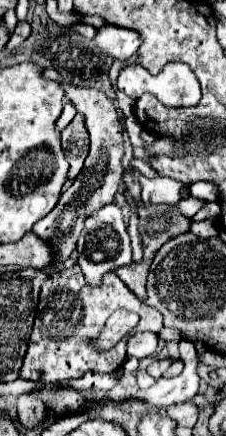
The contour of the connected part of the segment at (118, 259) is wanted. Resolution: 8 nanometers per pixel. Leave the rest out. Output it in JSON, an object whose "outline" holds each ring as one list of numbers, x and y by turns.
{"outline":[[111,203,109,207,103,207,97,215,93,215,93,219,85,219,85,231,81,233,77,251,79,251,79,267,83,271,87,285,91,285,91,287,99,287,103,277,107,273,115,271,117,267,133,263,127,225,125,225,121,209,117,205]]}

